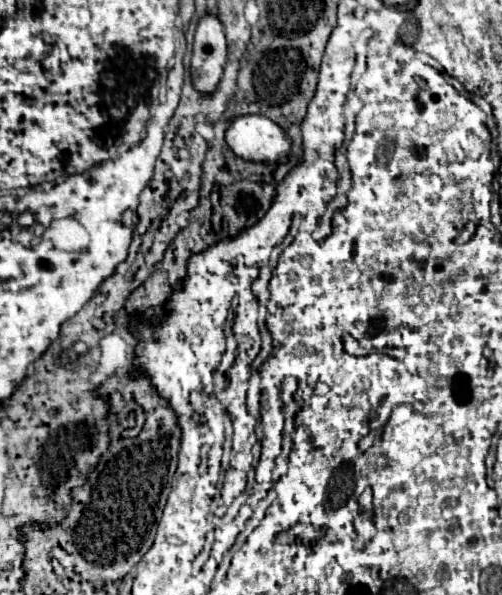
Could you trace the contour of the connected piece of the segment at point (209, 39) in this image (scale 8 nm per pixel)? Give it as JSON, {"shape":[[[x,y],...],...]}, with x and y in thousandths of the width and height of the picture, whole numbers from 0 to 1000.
{"shape":[[[408,27],[388,54],[384,67],[384,97],[380,97],[380,128],[392,155],[420,161],[428,155],[444,114],[452,104],[452,77],[444,44],[428,27]]]}

